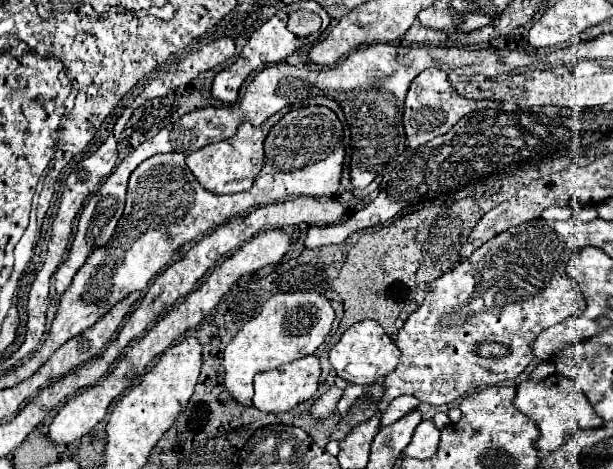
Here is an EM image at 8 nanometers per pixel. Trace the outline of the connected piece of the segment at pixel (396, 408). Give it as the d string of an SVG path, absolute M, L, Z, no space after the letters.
M400 396L396 400L392 400L392 404L388 406L388 410L382 416L382 426L394 424L396 420L400 420L402 416L406 416L408 412L416 410L420 406L420 400L414 396Z

